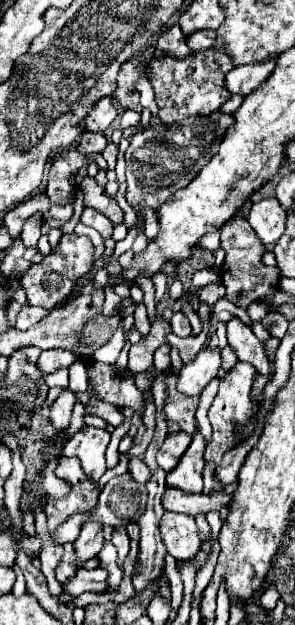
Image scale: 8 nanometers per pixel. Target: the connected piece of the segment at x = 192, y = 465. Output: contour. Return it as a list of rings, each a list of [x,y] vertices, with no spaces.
[[[197,432],[193,436],[191,446],[183,454],[183,458],[179,460],[179,464],[171,472],[167,472],[167,478],[165,478],[167,486],[179,488],[181,492],[193,492],[193,494],[203,492],[203,478],[201,478],[203,452],[205,452],[205,440]]]

